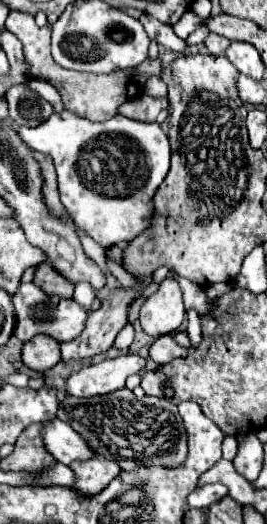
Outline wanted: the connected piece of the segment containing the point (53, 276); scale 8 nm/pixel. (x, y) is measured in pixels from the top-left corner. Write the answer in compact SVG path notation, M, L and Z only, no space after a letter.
M43 263L41 267L37 267L33 283L39 285L45 293L55 293L63 297L71 297L75 289L75 283L65 279L57 269L53 269L51 263Z

